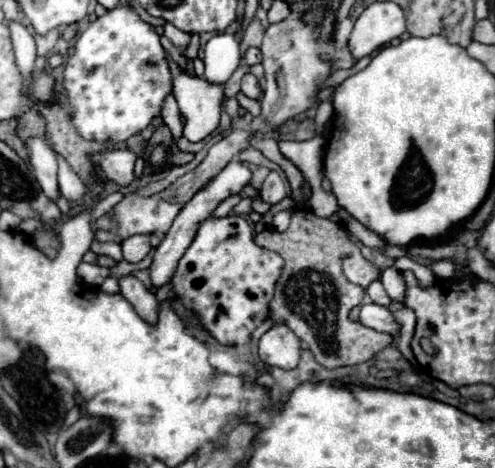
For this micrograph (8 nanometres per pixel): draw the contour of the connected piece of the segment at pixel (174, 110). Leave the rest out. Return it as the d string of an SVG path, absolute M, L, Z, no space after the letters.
M168 96L164 106L162 106L162 118L168 124L170 132L174 138L182 136L182 120L180 120L180 112L178 112L178 104L174 100L174 96Z

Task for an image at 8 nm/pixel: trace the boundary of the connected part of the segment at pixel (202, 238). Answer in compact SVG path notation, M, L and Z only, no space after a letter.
M230 214L226 218L210 216L198 224L194 242L180 258L178 270L172 278L172 290L186 310L196 312L198 322L204 326L204 330L210 336L214 336L220 344L240 346L240 344L248 344L252 332L268 318L268 304L272 300L272 292L274 292L276 280L280 278L282 266L284 266L284 260L276 252L270 252L254 244L254 232L246 218L238 214Z

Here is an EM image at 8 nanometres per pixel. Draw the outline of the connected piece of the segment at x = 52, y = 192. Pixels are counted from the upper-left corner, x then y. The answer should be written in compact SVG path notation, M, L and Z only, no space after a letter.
M28 138L26 148L28 148L28 158L34 168L36 180L40 182L46 196L54 200L58 196L58 180L56 180L58 166L56 166L56 156L52 148L42 138Z

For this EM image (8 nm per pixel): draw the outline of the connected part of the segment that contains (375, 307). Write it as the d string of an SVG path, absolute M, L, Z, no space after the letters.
M364 304L360 308L360 322L372 330L388 332L392 336L396 336L396 332L398 332L398 324L396 324L392 312L380 304Z

